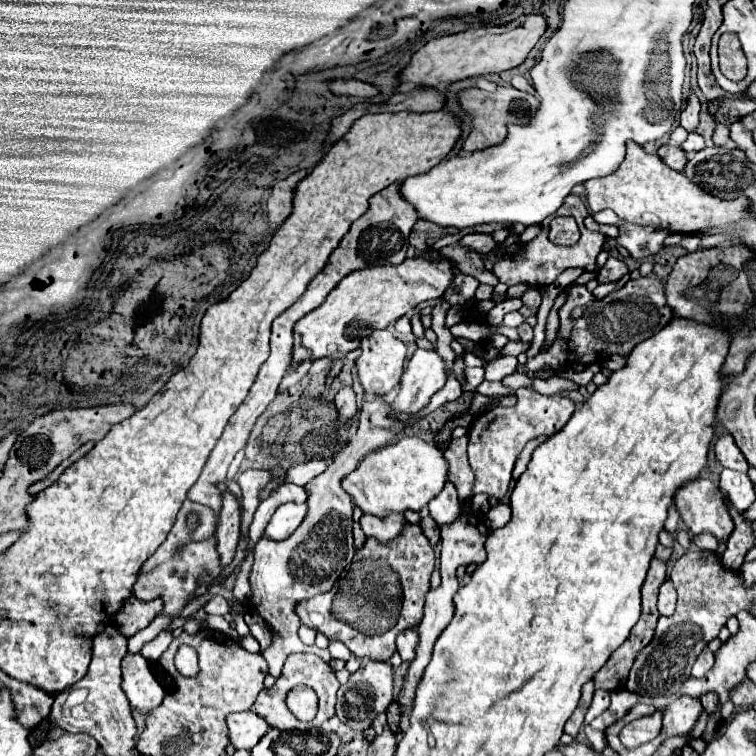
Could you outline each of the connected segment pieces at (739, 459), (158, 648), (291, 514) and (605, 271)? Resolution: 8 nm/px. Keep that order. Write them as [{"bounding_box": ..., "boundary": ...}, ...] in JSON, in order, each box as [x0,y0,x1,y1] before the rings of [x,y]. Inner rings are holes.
[{"bounding_box":[715,434,750,474],"boundary":[[[731,434],[721,436],[717,440],[717,444],[715,444],[715,456],[717,456],[717,460],[725,468],[731,468],[731,470],[737,470],[737,472],[743,472],[743,474],[747,474],[747,470],[749,470],[750,465],[743,458],[743,452],[735,446],[735,440],[731,438]]]},{"bounding_box":[141,632,173,660],"boundary":[[[161,632],[157,638],[153,638],[151,642],[147,642],[147,644],[143,646],[141,654],[143,654],[147,660],[157,660],[157,658],[167,650],[167,646],[169,646],[171,640],[173,640],[171,634],[163,634],[163,632]]]},{"bounding_box":[265,504,307,540],"boundary":[[[281,504],[275,514],[271,516],[265,536],[271,540],[285,540],[293,534],[293,530],[301,524],[303,516],[307,512],[305,504]]]},{"bounding_box":[597,256,627,284],"boundary":[[[609,256],[609,260],[605,262],[605,266],[597,272],[597,280],[599,284],[603,282],[611,282],[611,280],[621,280],[625,274],[627,274],[627,266],[621,258],[615,258],[615,256]]]}]

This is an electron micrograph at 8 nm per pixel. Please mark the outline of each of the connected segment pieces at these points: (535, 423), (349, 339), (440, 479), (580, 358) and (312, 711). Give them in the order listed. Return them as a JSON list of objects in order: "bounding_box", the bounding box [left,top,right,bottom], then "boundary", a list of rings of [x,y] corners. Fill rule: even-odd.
[{"bounding_box":[467,388,575,500],"boundary":[[[519,388],[515,396],[517,404],[513,408],[497,406],[493,410],[481,412],[467,430],[469,464],[475,472],[475,486],[473,486],[475,494],[485,492],[489,496],[495,496],[497,500],[503,500],[511,484],[511,472],[515,460],[523,450],[523,446],[537,436],[553,436],[555,432],[559,432],[575,410],[575,404],[569,398],[563,398],[561,394],[541,396],[537,392],[529,392],[527,388]]]},{"bounding_box":[289,258,453,370],"boundary":[[[407,258],[399,266],[373,266],[347,274],[319,308],[305,314],[295,324],[295,346],[289,370],[295,370],[305,360],[317,360],[335,356],[337,352],[355,350],[359,336],[351,336],[347,332],[351,326],[387,328],[421,302],[439,298],[447,290],[451,278],[453,266],[449,260],[431,262],[429,258]]]},{"bounding_box":[341,436,447,518],"boundary":[[[405,436],[395,444],[367,454],[359,466],[347,474],[347,478],[343,478],[341,486],[347,490],[347,494],[351,494],[353,506],[357,506],[363,514],[385,518],[393,512],[419,512],[443,490],[445,474],[447,462],[435,444]]]},{"bounding_box":[517,276,673,372],"boundary":[[[645,276],[637,280],[627,280],[627,284],[619,290],[613,290],[605,298],[597,300],[591,290],[583,284],[571,284],[565,288],[565,302],[559,308],[559,330],[555,334],[553,344],[543,348],[537,356],[529,358],[525,364],[519,364],[517,370],[537,372],[537,370],[553,370],[559,372],[563,368],[571,368],[573,364],[593,364],[603,362],[611,354],[627,356],[639,342],[657,334],[673,316],[673,310],[665,302],[663,282],[657,276]],[[575,308],[585,308],[581,318],[573,318],[571,312]]]},{"bounding_box":[287,686,318,722],"boundary":[[[298,686],[287,694],[287,706],[297,720],[309,722],[317,714],[318,697],[313,689]]]}]

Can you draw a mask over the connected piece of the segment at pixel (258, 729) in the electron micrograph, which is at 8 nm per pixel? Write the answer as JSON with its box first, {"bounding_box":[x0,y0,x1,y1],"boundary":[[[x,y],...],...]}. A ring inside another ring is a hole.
{"bounding_box":[227,710,269,750],"boundary":[[[247,710],[247,712],[229,714],[227,728],[229,728],[229,740],[235,748],[251,750],[269,730],[269,724],[263,722],[263,718],[257,716],[255,712]]]}

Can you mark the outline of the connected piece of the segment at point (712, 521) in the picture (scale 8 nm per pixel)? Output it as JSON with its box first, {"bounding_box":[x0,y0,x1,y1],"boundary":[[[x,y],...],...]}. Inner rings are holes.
{"bounding_box":[675,478,735,544],"boundary":[[[697,478],[685,484],[675,494],[675,506],[693,534],[709,532],[725,544],[735,528],[723,492],[709,478]]]}

